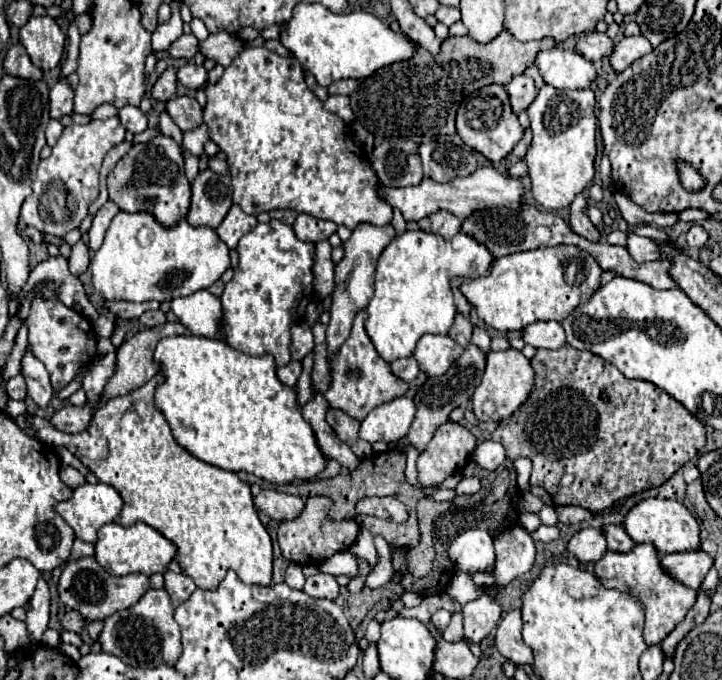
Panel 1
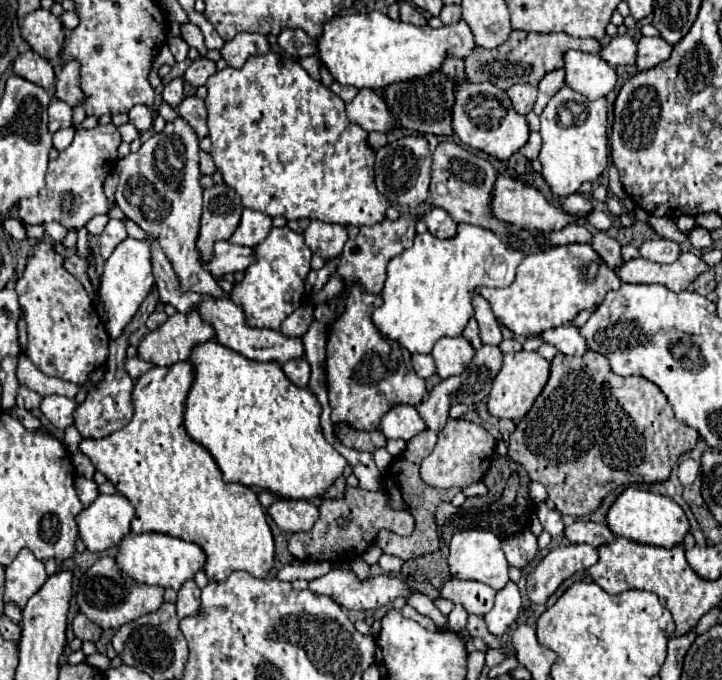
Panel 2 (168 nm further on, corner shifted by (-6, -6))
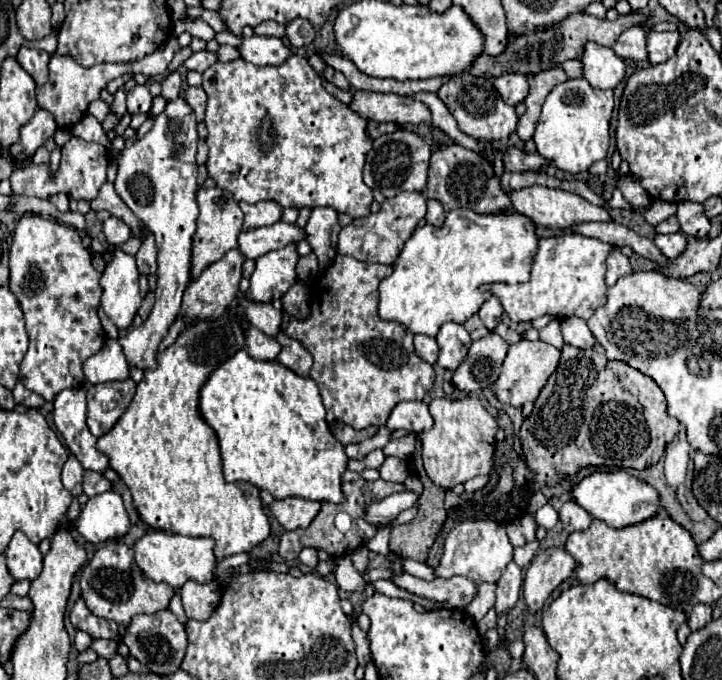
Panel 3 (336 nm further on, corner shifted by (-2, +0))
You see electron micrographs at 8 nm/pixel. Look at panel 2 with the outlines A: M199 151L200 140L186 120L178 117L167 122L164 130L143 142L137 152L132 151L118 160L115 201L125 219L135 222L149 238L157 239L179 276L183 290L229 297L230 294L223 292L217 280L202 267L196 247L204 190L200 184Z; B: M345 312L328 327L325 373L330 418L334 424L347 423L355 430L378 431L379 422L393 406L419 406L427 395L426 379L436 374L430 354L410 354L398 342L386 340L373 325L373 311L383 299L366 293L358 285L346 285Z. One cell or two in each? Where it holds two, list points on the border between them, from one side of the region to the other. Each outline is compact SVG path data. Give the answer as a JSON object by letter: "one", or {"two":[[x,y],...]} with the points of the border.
{"A":"one","B":{"two":[[411,355],[409,364],[420,377],[425,379]]}}

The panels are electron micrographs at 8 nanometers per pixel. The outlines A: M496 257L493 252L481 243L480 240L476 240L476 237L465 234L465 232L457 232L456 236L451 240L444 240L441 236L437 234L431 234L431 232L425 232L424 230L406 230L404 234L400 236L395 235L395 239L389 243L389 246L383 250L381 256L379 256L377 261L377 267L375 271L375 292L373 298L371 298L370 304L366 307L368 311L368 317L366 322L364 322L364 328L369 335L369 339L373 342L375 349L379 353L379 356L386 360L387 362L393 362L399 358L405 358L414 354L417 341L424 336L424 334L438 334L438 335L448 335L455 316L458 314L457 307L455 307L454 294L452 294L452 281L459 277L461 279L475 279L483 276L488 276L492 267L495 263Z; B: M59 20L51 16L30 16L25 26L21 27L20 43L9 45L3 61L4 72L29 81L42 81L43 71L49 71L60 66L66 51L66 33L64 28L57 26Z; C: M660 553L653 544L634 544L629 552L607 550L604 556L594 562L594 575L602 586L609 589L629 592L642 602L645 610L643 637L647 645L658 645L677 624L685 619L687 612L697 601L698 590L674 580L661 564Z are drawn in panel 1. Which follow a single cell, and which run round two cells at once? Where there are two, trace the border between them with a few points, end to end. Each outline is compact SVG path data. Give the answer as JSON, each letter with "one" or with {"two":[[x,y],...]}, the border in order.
{"A":"one","B":{"two":[[19,43],[24,47],[30,60],[42,71]]},"C":"one"}

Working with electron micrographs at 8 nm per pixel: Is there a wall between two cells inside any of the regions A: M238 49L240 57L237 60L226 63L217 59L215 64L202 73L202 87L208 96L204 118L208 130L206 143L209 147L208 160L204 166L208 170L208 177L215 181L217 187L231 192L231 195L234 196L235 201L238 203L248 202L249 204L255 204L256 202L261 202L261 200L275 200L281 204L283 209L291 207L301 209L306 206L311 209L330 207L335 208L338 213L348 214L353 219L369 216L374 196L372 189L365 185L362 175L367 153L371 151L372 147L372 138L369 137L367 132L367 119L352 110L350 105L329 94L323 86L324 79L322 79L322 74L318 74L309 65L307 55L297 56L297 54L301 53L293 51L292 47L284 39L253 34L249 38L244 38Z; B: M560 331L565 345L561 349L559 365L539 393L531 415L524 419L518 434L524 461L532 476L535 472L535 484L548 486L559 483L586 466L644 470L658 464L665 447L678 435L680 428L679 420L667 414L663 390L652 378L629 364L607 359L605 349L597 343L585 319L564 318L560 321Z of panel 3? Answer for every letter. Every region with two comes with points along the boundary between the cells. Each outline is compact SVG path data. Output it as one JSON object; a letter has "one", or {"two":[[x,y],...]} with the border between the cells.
{"A":{"two":[[294,51],[278,65],[257,65],[239,57]]},"B":{"two":[[596,343],[586,348],[565,345]]}}

